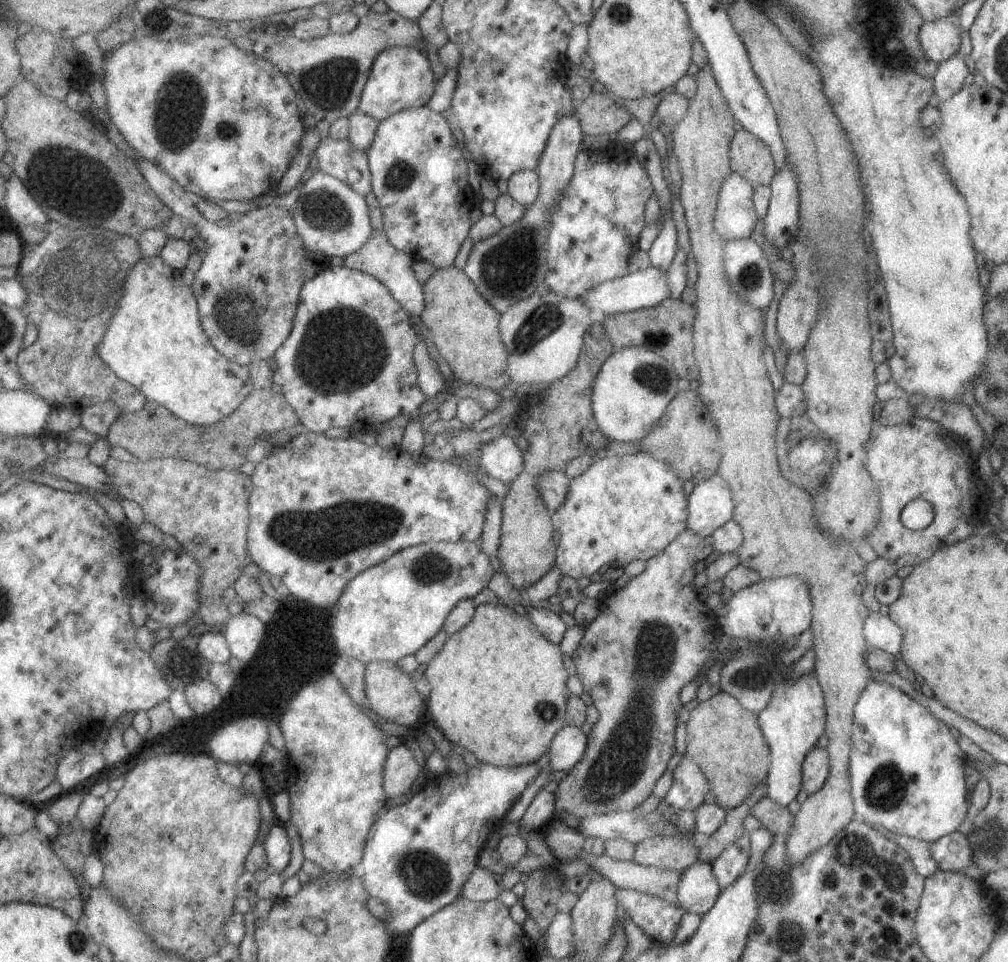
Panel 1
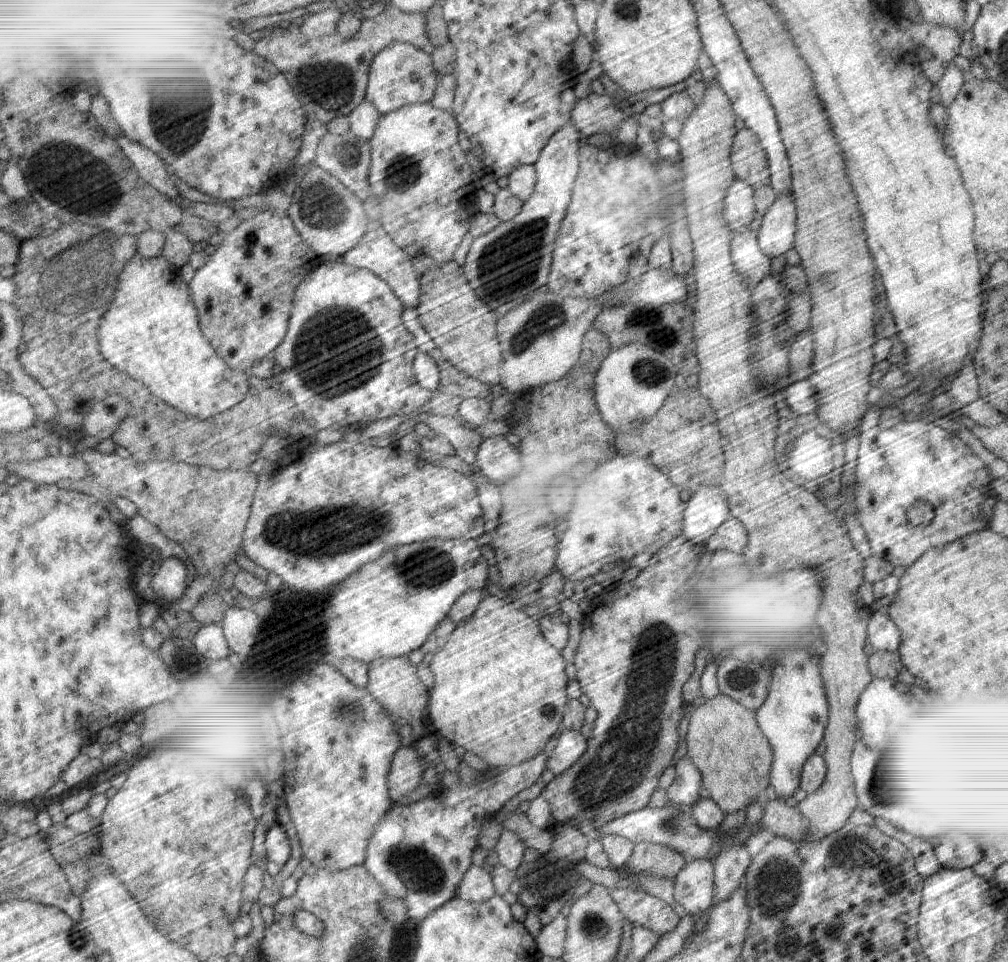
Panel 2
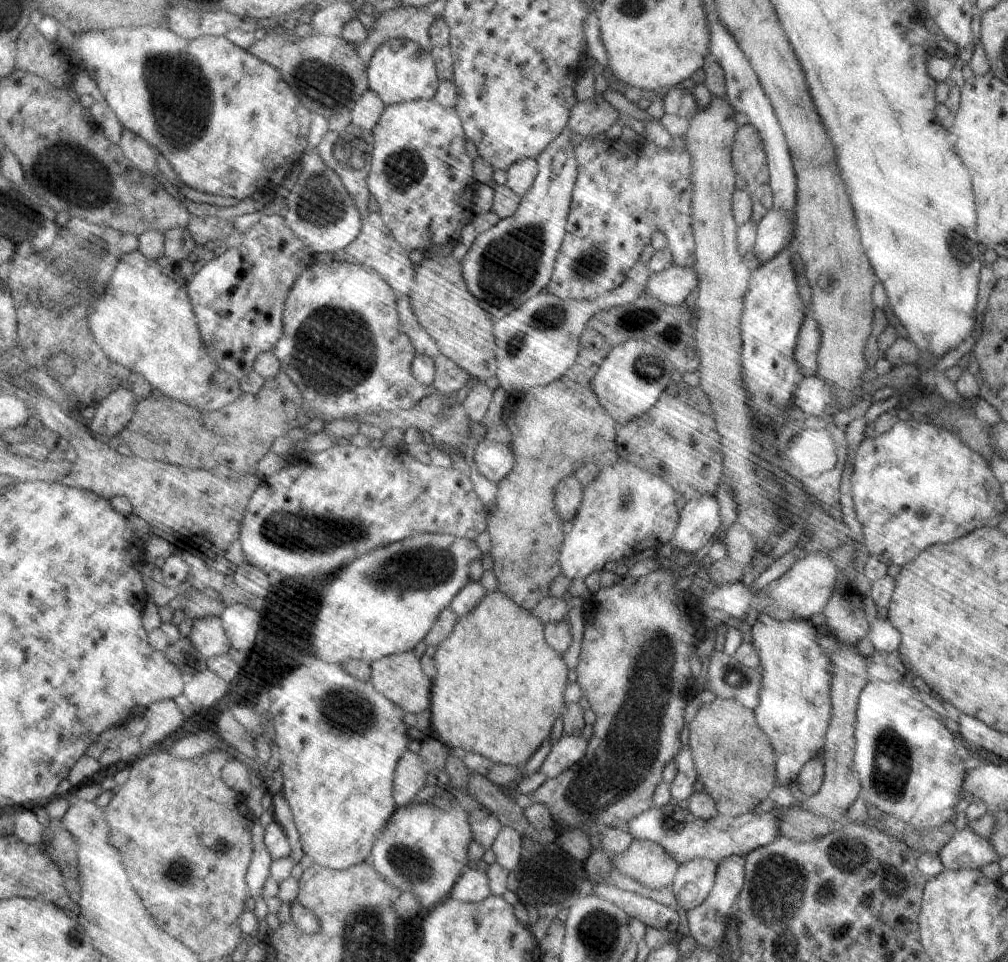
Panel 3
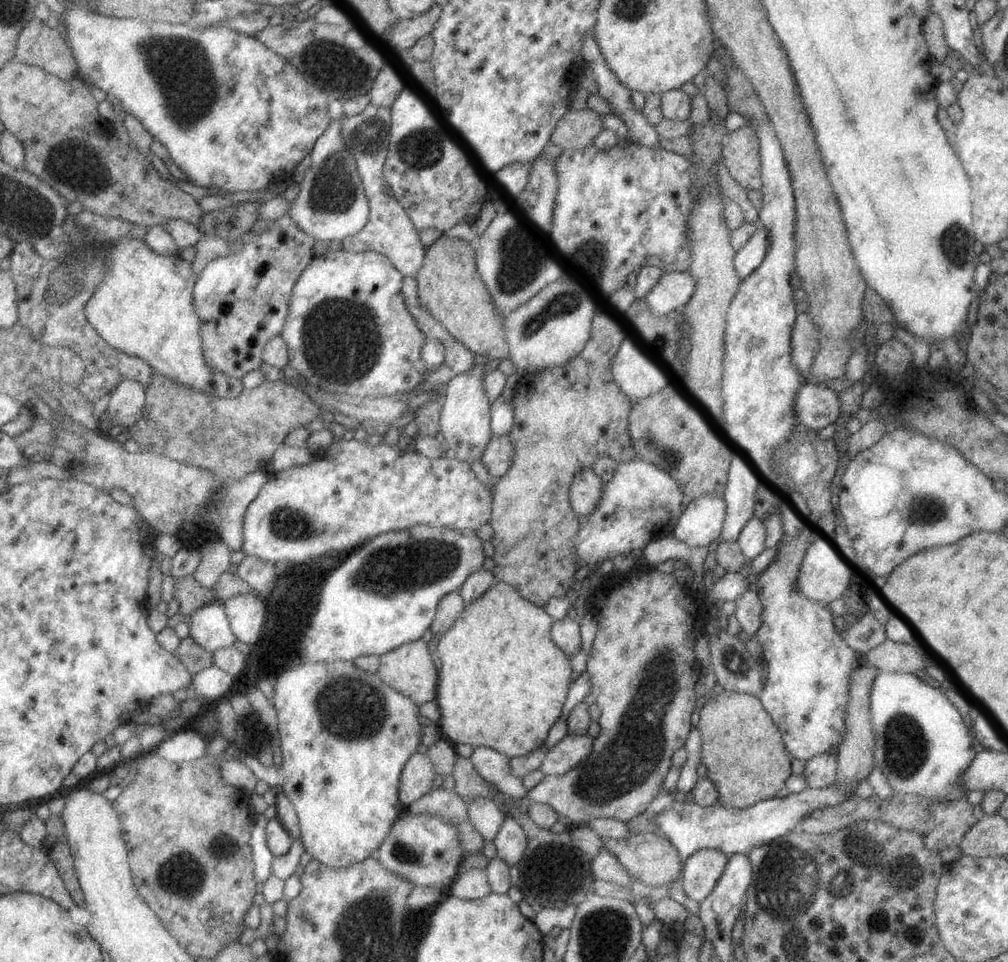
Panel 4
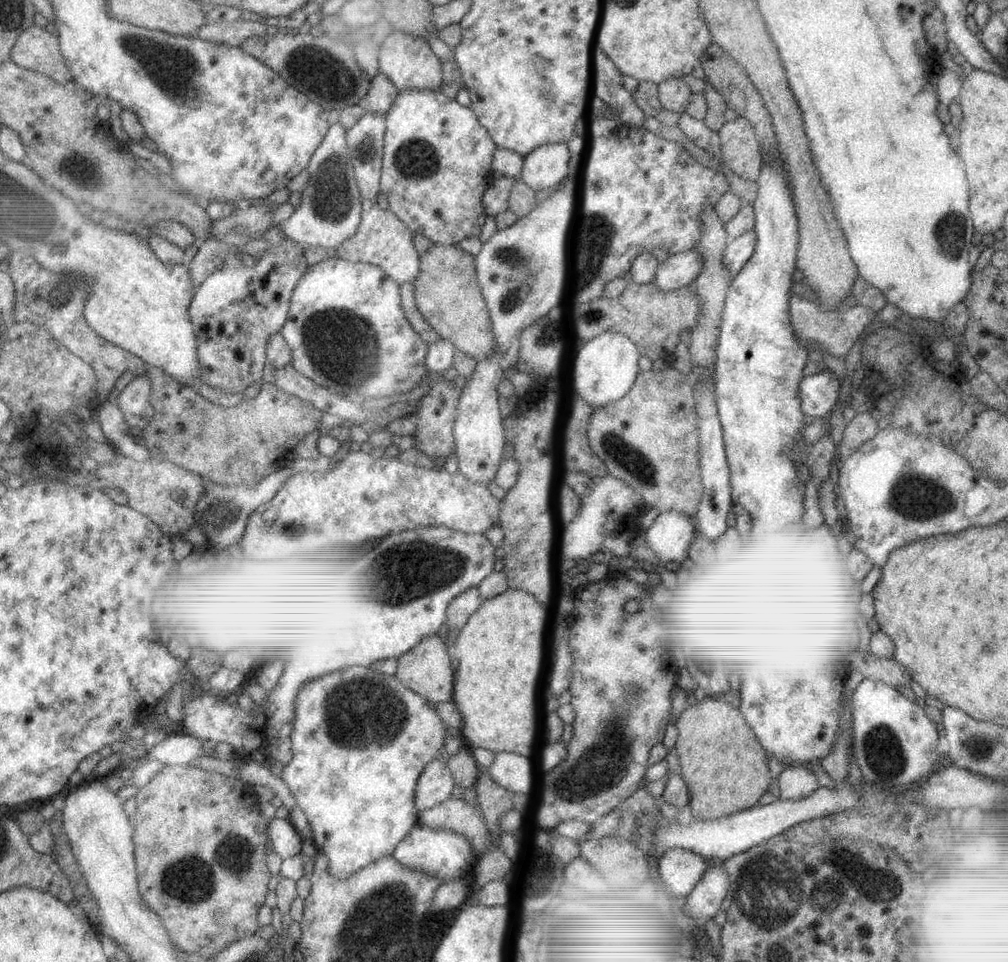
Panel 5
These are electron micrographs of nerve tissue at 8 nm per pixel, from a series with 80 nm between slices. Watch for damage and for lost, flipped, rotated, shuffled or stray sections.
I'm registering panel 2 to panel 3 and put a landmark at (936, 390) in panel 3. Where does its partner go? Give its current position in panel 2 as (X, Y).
(936, 390)

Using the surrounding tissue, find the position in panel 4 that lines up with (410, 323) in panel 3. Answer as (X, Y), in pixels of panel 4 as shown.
(422, 312)

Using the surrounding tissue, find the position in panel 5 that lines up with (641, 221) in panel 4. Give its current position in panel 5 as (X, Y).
(634, 208)

